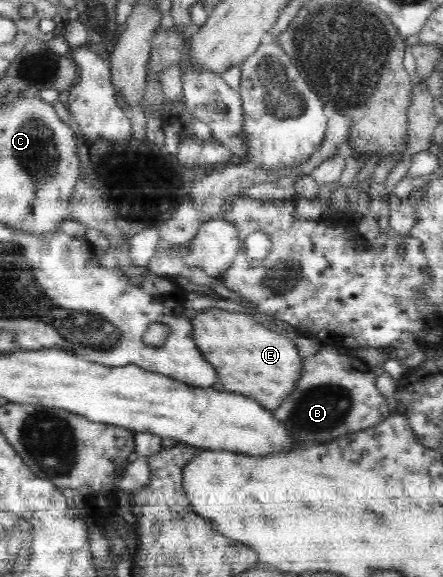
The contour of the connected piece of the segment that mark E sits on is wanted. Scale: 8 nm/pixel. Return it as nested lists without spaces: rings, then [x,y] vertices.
[[[210,308],[189,319],[194,329],[194,341],[202,357],[217,373],[218,384],[228,392],[258,400],[272,412],[295,390],[302,377],[305,358],[301,358],[293,341],[255,322],[252,315]]]

